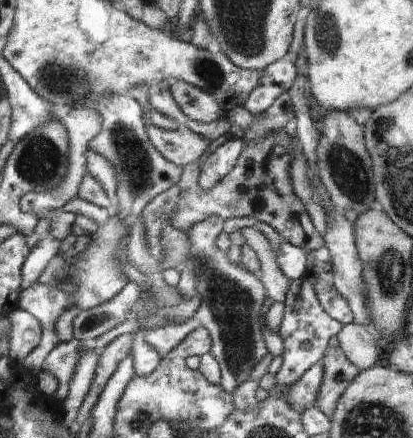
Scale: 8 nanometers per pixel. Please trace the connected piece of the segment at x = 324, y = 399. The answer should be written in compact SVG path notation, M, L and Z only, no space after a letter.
M327 357L327 361L323 363L323 379L317 392L317 399L314 404L331 419L335 406L341 395L348 386L349 381L353 377L343 377L339 371L335 371L335 363L337 359Z

